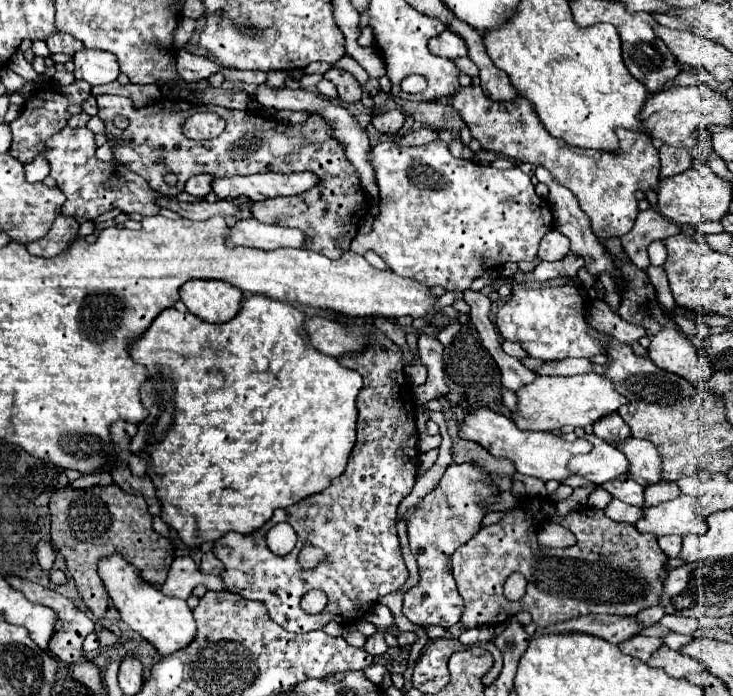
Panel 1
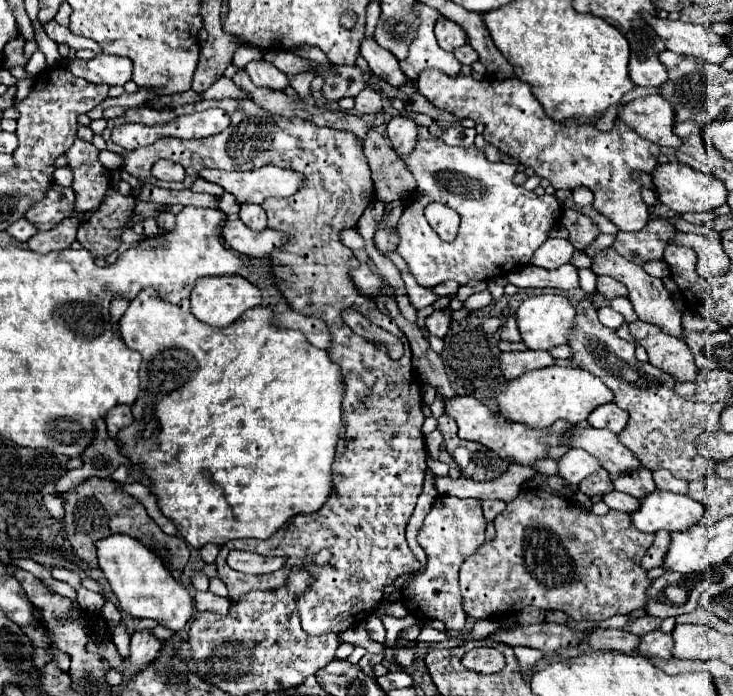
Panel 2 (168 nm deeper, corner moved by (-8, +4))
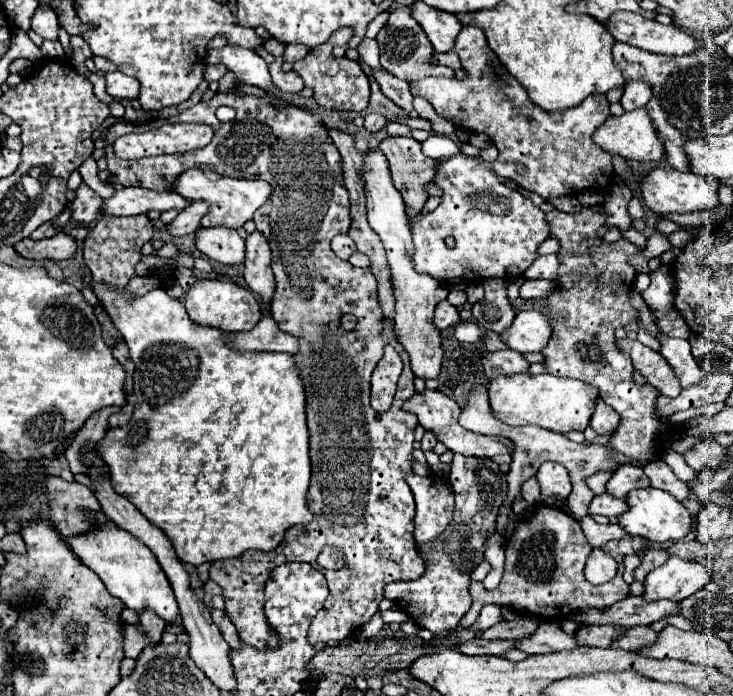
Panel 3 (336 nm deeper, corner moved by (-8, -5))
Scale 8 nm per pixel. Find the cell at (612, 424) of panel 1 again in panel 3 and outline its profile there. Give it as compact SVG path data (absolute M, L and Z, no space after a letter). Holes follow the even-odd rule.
M597 398L595 414L591 416L591 428L597 434L611 434L617 426L619 426L619 414L611 406L607 406L605 402L601 402Z

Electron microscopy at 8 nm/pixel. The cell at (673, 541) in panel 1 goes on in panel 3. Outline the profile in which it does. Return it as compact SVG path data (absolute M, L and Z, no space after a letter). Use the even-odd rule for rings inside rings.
M645 550L643 558L641 558L641 564L635 568L635 580L637 580L637 582L643 582L645 576L647 576L651 570L659 568L667 558L669 558L669 554L667 554L665 550Z

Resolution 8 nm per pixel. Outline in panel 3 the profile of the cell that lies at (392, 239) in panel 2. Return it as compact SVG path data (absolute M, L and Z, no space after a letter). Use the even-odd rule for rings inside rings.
M371 150L365 156L365 174L361 176L365 182L365 196L367 196L367 214L369 214L369 226L375 230L375 234L381 238L389 268L391 268L391 280L393 280L393 292L397 298L395 304L395 332L399 344L407 350L411 358L411 370L417 378L431 380L439 376L443 350L441 350L441 334L433 324L433 312L435 306L447 298L449 288L435 278L429 278L429 274L417 274L413 270L413 240L411 240L411 226L405 218L405 204L401 200L401 194L393 188L387 158L381 150Z

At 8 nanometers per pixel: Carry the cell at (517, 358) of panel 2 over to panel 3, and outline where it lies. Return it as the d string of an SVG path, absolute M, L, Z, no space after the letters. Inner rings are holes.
M497 350L497 352L487 352L481 360L483 370L487 374L489 380L501 376L501 374L519 374L519 372L527 372L529 362L515 350Z

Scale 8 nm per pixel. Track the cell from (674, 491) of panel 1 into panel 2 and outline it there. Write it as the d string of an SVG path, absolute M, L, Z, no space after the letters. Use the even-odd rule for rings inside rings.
M667 469L653 471L653 479L659 491L671 491L671 493L687 493L687 481L681 481L673 477Z

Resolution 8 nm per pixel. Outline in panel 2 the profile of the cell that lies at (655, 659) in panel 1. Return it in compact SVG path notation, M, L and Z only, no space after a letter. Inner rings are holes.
M651 631L641 637L641 643L637 647L639 653L645 657L655 657L655 659L673 659L673 639L671 635L665 635L663 631Z

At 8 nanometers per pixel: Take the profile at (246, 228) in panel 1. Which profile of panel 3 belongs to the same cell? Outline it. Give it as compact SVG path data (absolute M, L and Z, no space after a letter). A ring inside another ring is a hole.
M213 226L199 228L195 234L195 246L207 258L221 264L243 264L245 242L237 230Z

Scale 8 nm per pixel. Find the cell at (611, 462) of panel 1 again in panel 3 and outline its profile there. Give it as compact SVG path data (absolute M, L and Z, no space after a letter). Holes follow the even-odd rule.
M543 462L537 480L541 484L541 498L539 504L551 504L557 498L565 500L571 494L571 480L567 468L557 462Z

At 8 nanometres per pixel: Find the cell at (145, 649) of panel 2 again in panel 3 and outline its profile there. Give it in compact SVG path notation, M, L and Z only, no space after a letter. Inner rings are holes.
M143 610L139 614L139 624L143 626L149 644L159 644L161 642L161 634L167 628L167 624L165 624L165 620L157 618L157 614L153 614L153 610Z

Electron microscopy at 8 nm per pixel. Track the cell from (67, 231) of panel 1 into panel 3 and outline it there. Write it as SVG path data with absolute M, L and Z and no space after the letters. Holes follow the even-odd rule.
M65 232L61 234L55 234L51 238L45 238L45 240L31 240L31 238L25 238L21 242L17 242L13 246L21 256L25 258L33 258L33 260L55 260L55 262L61 262L61 260L67 260L75 254L75 240L71 236L67 236Z

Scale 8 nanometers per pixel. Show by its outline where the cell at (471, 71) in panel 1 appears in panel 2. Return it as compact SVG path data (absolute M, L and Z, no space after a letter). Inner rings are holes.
M463 45L455 51L455 57L463 63L463 65L473 65L475 61L479 61L479 55L471 49L471 45Z

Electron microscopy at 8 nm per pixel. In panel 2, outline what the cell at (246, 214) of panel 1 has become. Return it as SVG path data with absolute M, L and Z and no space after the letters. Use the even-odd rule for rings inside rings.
M249 201L241 203L239 219L241 219L247 227L251 227L253 231L261 231L261 229L265 229L265 225L267 225L267 217L265 217L263 207L257 205L257 203L249 203Z

